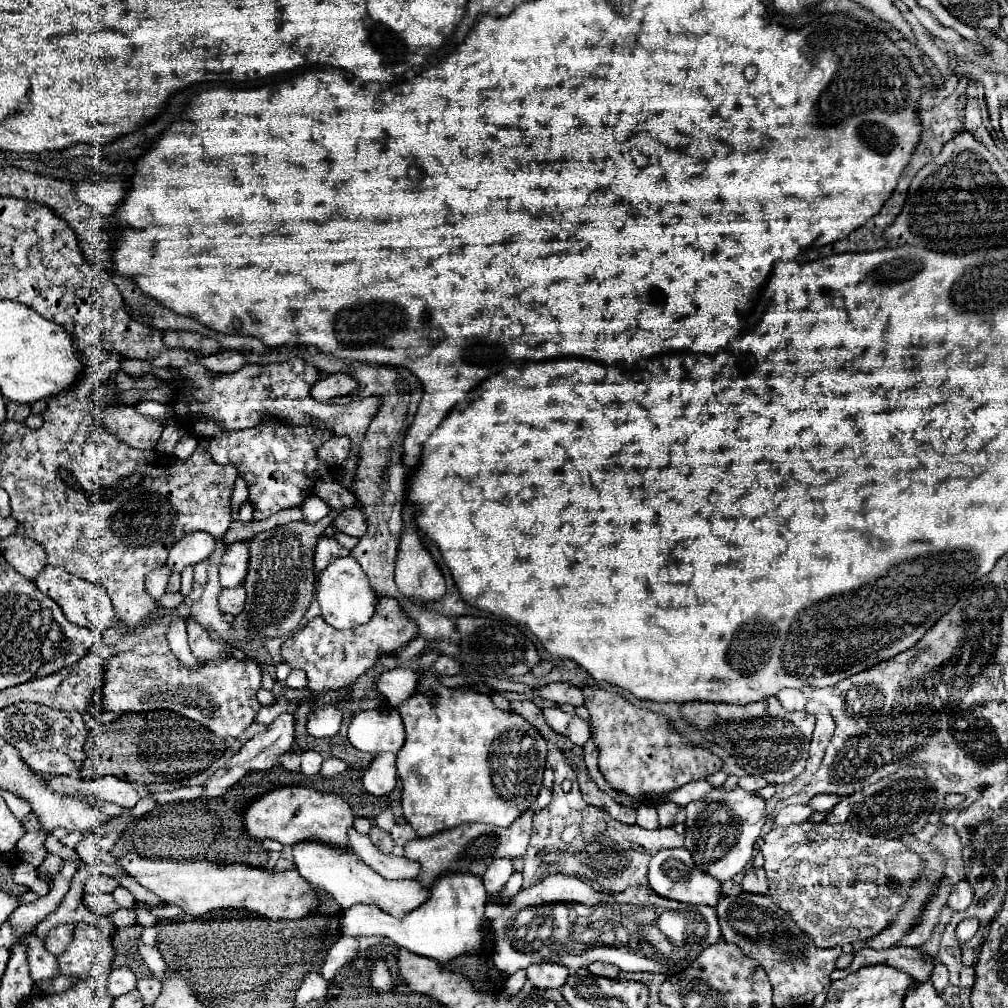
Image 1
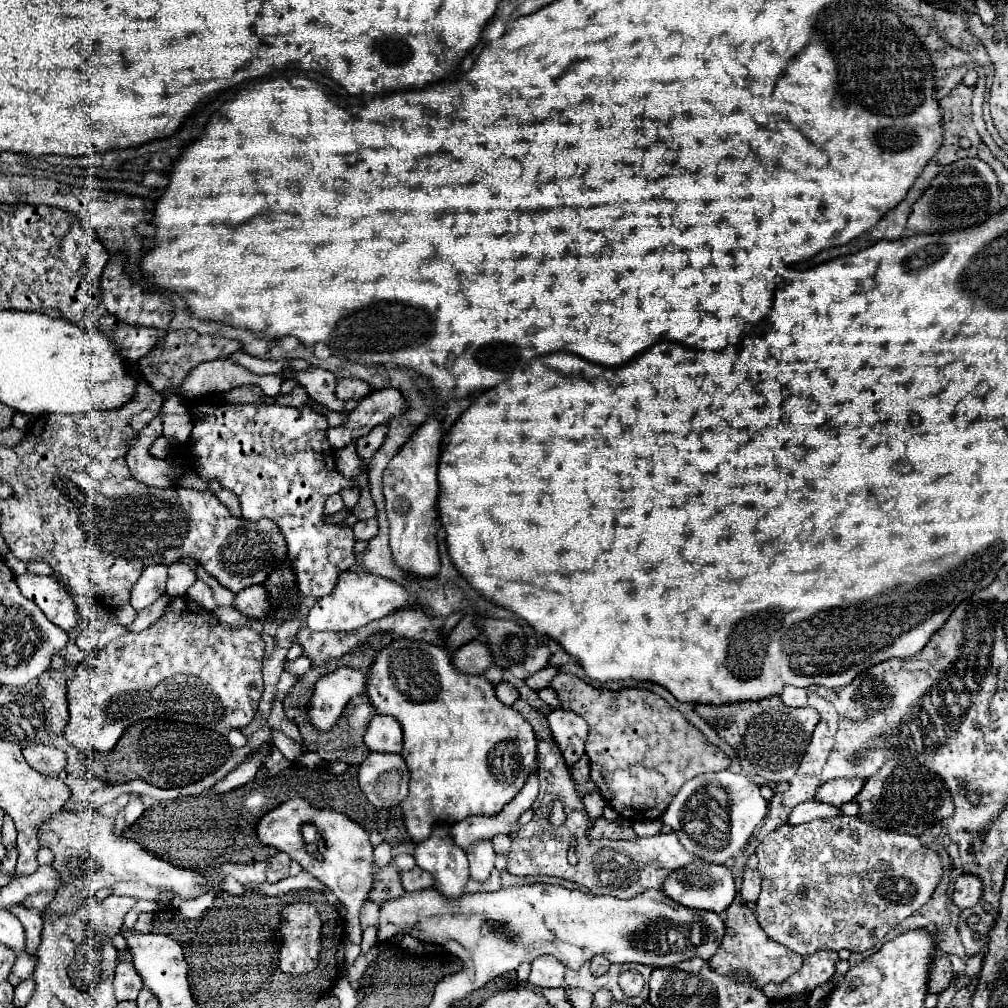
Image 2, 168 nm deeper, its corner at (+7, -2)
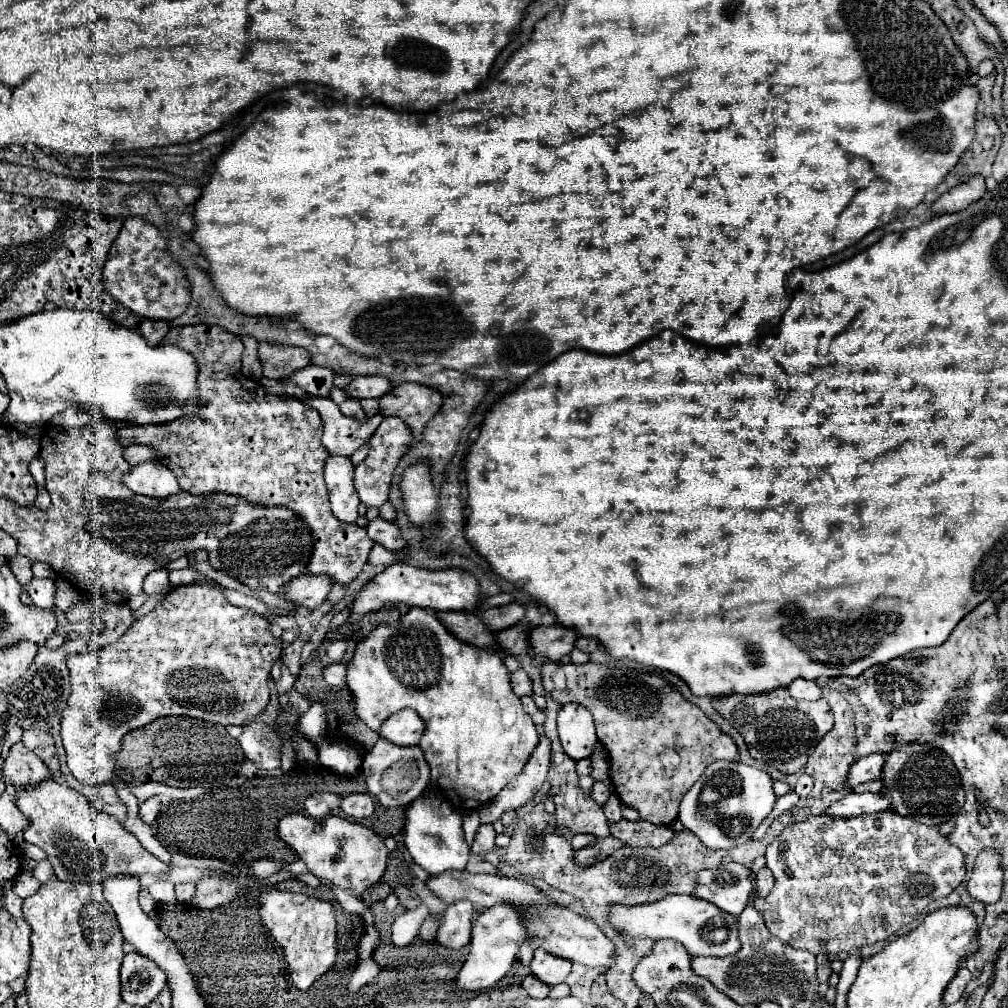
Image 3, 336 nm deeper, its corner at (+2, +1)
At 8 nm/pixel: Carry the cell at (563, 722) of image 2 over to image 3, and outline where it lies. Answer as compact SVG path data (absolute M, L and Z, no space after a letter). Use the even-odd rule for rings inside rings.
M565 704L557 714L559 740L565 754L573 760L591 756L597 746L595 724L591 712L581 704Z

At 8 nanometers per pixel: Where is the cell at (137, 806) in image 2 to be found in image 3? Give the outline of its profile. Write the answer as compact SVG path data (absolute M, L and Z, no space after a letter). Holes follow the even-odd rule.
M149 798L145 800L141 806L139 806L139 818L145 822L145 824L153 824L157 814L159 814L159 808L161 808L161 802L159 798Z

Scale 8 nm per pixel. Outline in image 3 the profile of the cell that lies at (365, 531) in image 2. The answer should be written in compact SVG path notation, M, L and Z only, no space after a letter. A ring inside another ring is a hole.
M375 518L367 524L367 534L373 542L385 546L387 550L399 550L405 544L405 540L399 534L399 528L393 522L381 518Z

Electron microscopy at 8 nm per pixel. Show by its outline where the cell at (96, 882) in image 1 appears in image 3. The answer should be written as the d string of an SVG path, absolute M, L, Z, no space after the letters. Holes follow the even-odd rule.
M23 872L21 880L19 880L17 886L15 886L15 894L17 894L19 898L27 898L27 896L35 894L37 888L39 888L39 882L31 876L31 872Z

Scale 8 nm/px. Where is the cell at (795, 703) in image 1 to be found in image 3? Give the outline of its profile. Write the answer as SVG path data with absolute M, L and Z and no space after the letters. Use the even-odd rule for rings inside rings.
M797 678L793 680L787 690L791 692L791 696L795 700L819 700L821 698L821 688L811 682L811 680L803 680L803 678Z

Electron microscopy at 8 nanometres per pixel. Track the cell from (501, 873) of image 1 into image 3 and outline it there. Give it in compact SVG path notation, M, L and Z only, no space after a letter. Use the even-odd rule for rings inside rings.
M481 824L477 834L475 834L475 840L471 844L471 852L479 858L483 858L489 850L495 848L495 830L491 824Z

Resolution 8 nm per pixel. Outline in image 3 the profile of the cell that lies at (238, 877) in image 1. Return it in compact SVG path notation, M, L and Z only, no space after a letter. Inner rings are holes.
M47 780L35 788L17 790L19 810L29 818L25 842L35 844L47 852L55 876L63 882L103 882L111 876L163 876L169 874L171 864L147 852L141 842L107 812L95 812L87 798L67 784Z

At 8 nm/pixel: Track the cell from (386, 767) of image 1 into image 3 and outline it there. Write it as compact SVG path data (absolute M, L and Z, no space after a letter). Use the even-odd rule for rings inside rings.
M383 738L377 740L377 744L365 754L363 766L365 782L369 792L379 800L385 808L405 808L409 806L425 788L429 780L429 766L425 762L425 756L419 746L395 746Z

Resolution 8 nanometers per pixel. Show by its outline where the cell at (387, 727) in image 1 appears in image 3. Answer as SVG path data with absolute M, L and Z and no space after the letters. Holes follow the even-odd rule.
M399 710L381 724L379 736L399 746L417 746L423 736L423 720L415 710Z

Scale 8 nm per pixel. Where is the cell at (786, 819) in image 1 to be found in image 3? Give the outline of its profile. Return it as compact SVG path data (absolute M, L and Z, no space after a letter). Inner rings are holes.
M849 792L841 800L833 802L825 810L825 816L847 818L847 816L859 816L859 814L873 814L873 812L889 810L889 806L891 806L891 802L887 798L883 798L881 794L867 794L867 792L865 794L855 794L855 792Z

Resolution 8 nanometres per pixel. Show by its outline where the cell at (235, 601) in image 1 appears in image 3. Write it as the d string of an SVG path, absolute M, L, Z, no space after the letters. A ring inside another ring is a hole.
M301 574L289 582L283 584L283 592L279 594L281 600L293 606L305 606L305 608L317 608L325 602L329 590L331 590L331 580L327 576L307 576Z

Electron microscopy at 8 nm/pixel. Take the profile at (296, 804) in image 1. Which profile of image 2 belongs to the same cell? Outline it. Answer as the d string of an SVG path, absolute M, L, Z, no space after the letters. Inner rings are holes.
M290 799L282 803L282 807L272 809L266 813L258 827L258 837L262 843L276 847L278 851L288 853L296 863L302 865L304 871L314 875L318 881L328 885L340 903L348 909L346 913L346 935L352 943L362 941L362 927L360 927L360 907L364 903L364 897L372 889L372 843L368 837L368 831L364 831L358 823L350 821L344 813L338 813L334 809L316 809L304 799ZM306 823L312 823L318 829L318 841L306 843L302 837L302 827Z

